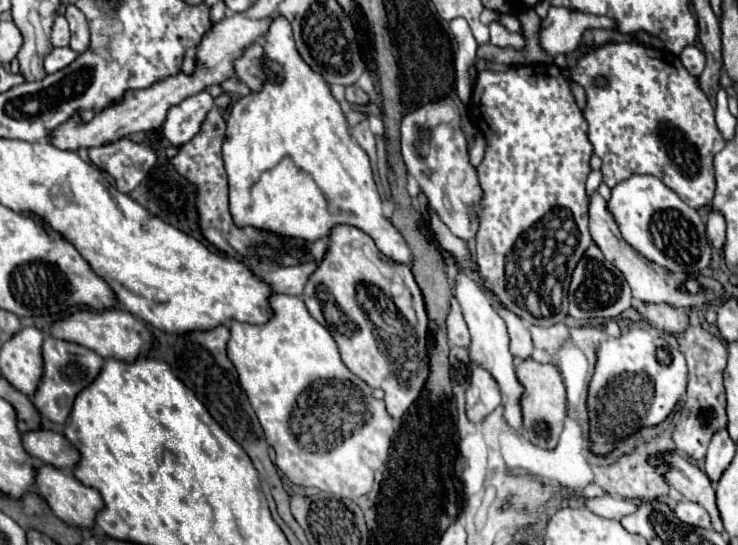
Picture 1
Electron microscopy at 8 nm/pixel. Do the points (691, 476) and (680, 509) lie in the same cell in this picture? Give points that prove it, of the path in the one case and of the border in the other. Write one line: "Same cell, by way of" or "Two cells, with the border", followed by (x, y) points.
Two cells, with the border (683, 499), (696, 502), (705, 508), (711, 517), (712, 529)

